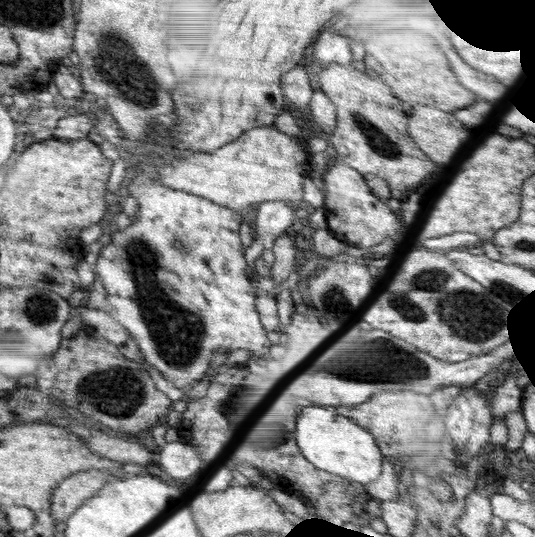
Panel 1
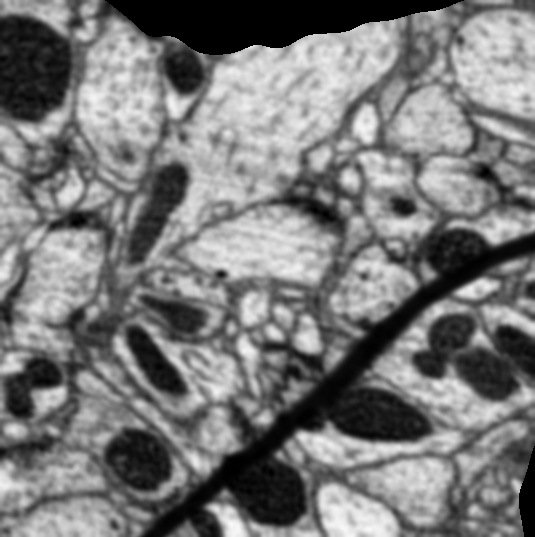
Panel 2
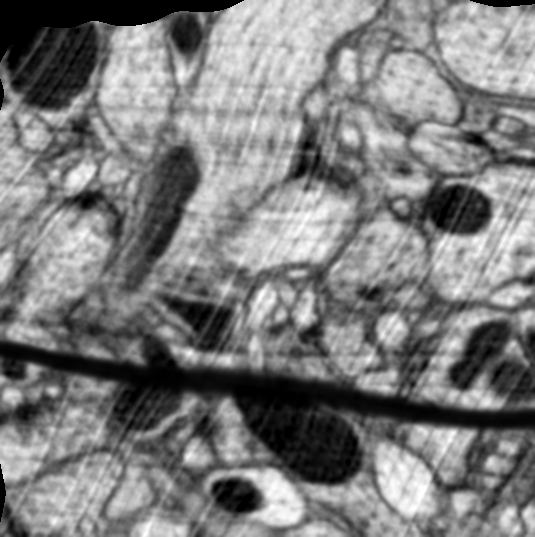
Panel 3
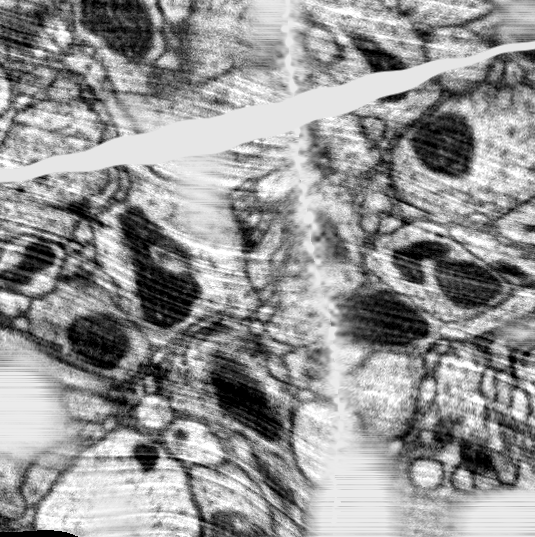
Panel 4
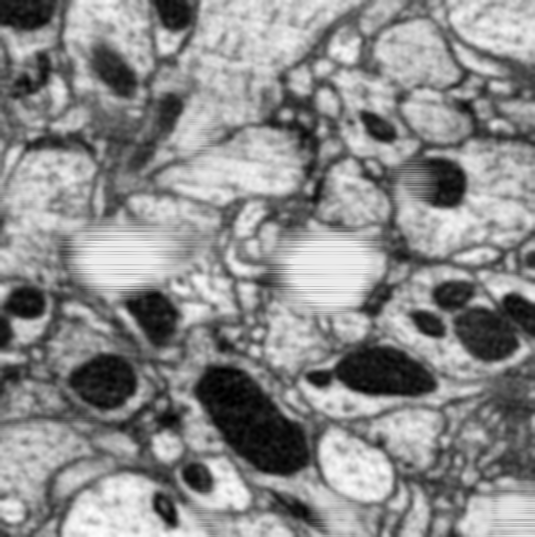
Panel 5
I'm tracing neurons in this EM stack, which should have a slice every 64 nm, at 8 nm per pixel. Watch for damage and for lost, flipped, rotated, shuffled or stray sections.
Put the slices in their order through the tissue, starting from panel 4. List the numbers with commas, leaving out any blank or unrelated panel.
4, 1, 5, 2, 3

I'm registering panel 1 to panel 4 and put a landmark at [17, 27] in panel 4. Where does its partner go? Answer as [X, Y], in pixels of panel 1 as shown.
[21, 72]

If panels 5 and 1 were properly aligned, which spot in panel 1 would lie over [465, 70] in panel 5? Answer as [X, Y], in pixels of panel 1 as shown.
[473, 94]

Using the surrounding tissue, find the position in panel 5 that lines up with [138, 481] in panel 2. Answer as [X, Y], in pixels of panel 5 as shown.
[104, 400]

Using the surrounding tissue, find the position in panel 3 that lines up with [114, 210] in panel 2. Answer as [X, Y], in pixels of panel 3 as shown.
[126, 194]

